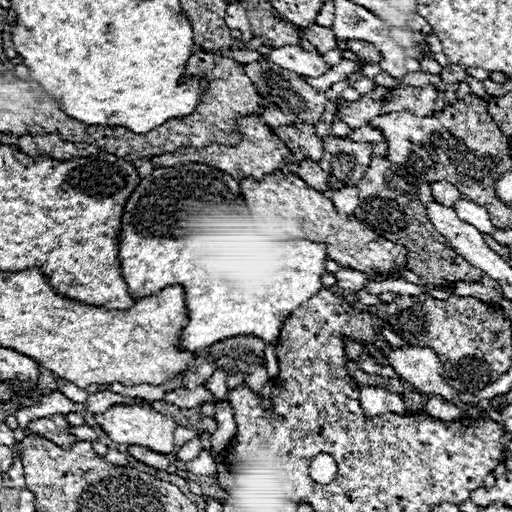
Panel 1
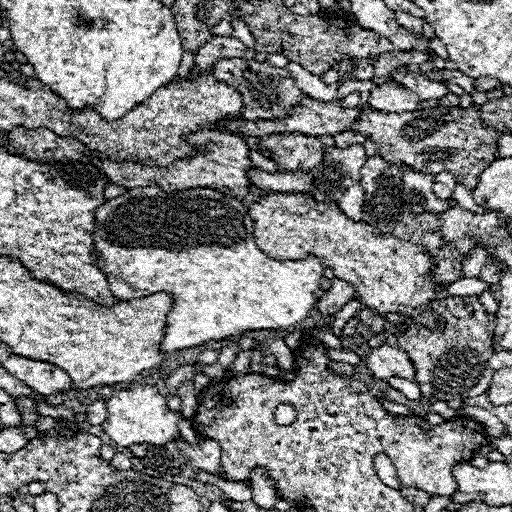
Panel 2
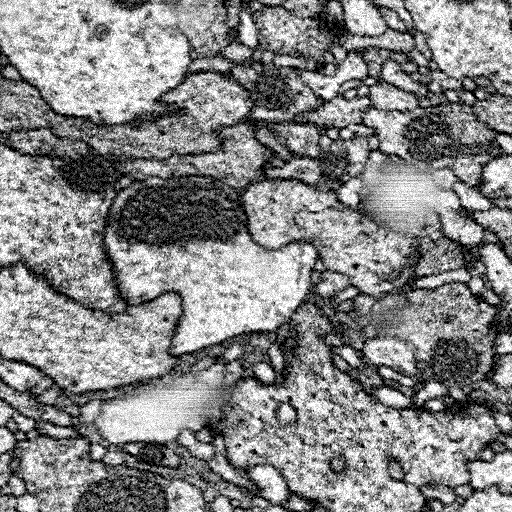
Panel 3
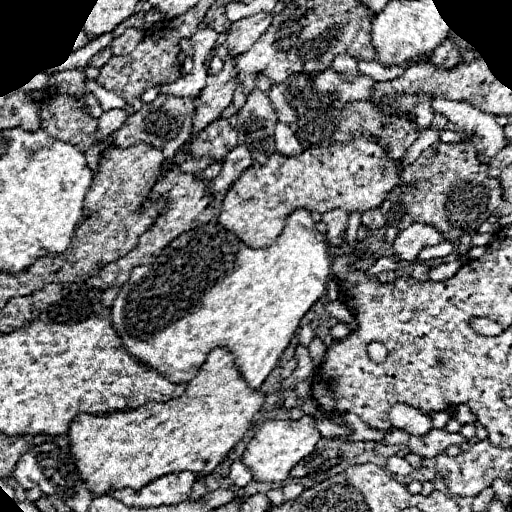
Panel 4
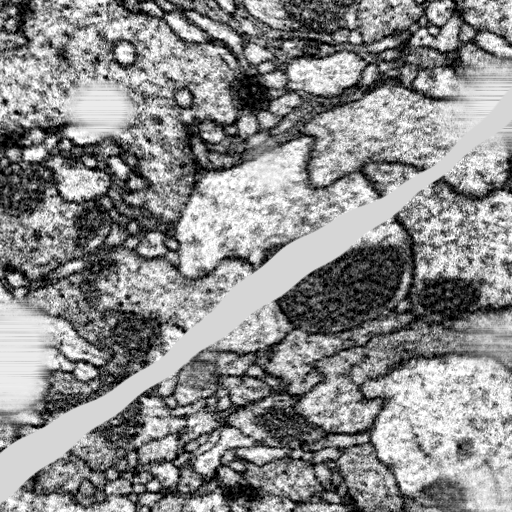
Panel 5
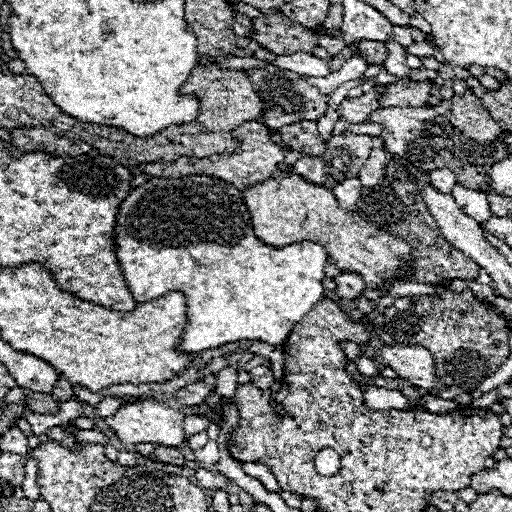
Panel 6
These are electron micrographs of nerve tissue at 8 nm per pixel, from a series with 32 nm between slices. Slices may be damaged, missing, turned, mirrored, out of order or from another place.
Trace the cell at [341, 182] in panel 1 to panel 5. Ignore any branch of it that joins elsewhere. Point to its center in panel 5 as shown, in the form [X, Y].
[198, 381]

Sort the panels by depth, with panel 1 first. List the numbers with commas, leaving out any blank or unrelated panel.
1, 6, 5, 3, 4, 2

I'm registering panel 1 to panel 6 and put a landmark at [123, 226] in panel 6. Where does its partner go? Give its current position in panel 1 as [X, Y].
[124, 223]

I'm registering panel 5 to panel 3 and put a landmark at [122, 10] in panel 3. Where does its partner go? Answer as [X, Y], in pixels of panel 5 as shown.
[449, 476]

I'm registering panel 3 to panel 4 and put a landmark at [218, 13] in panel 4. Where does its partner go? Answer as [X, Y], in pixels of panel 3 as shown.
[379, 62]

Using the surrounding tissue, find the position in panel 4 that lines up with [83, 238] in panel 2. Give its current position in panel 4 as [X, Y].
[115, 356]

